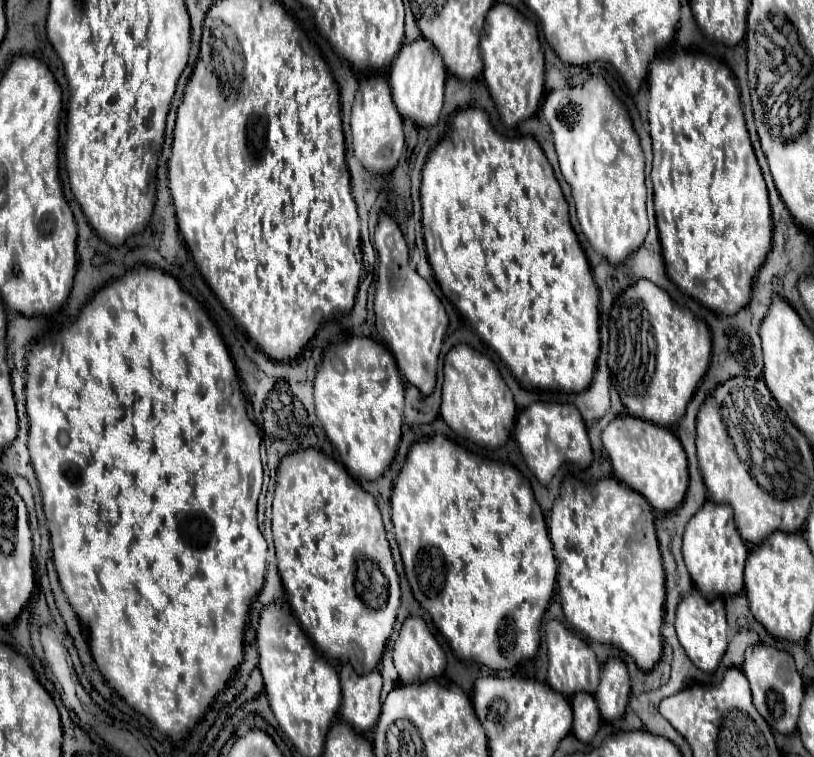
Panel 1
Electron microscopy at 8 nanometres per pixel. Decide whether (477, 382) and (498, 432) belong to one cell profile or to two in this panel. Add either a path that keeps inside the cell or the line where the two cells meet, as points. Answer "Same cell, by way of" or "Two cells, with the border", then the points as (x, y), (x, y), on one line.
Same cell, by way of (488, 417), (498, 418)

